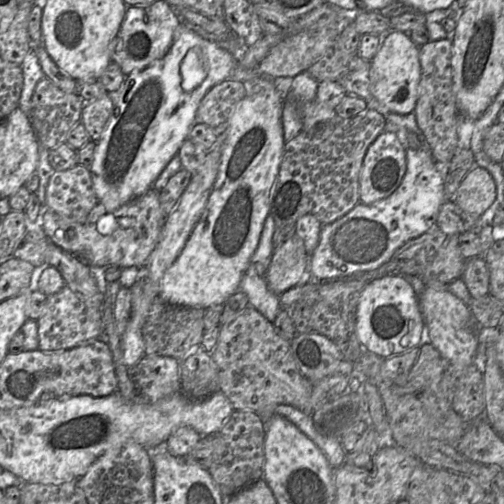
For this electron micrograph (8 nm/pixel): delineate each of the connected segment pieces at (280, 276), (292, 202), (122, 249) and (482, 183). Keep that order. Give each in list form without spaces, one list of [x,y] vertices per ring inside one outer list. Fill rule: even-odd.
[[[296,234],[273,251],[266,271],[268,288],[277,295],[299,285],[303,273],[309,272],[309,256]]]
[[[367,108],[351,118],[336,117],[311,129],[302,130],[286,142],[274,186],[270,215],[277,227],[295,224],[305,214],[313,214],[322,225],[330,224],[353,209],[359,202],[359,176],[363,160],[371,143],[384,132],[386,116],[383,110]]]
[[[151,187],[142,196],[114,211],[108,211],[101,203],[97,203],[83,223],[47,210],[41,226],[51,243],[71,253],[92,270],[108,266],[144,267],[159,240],[166,216],[160,207],[159,193]]]
[[[475,165],[461,181],[453,201],[465,212],[480,217],[497,197],[494,178],[483,167]]]

